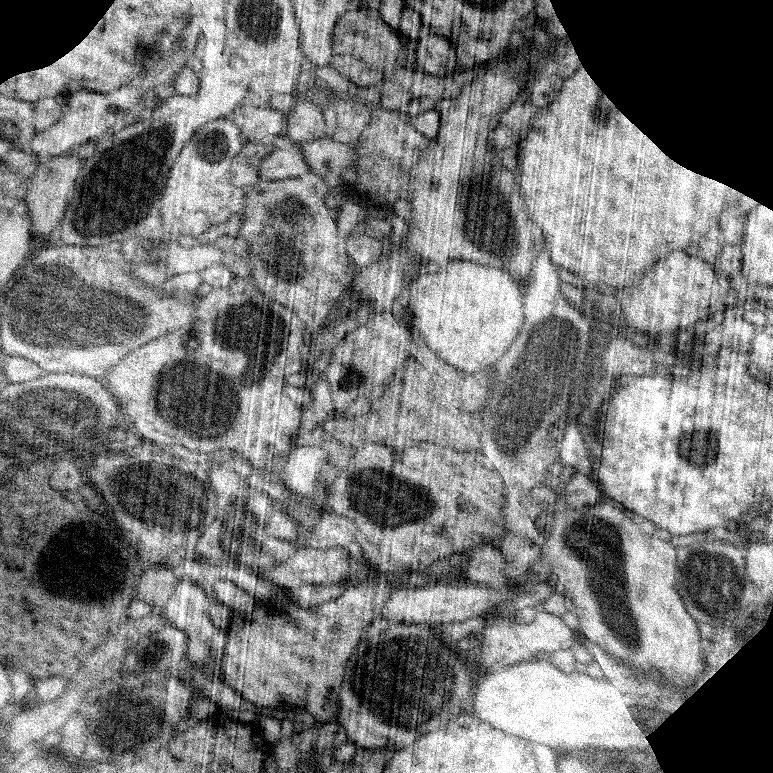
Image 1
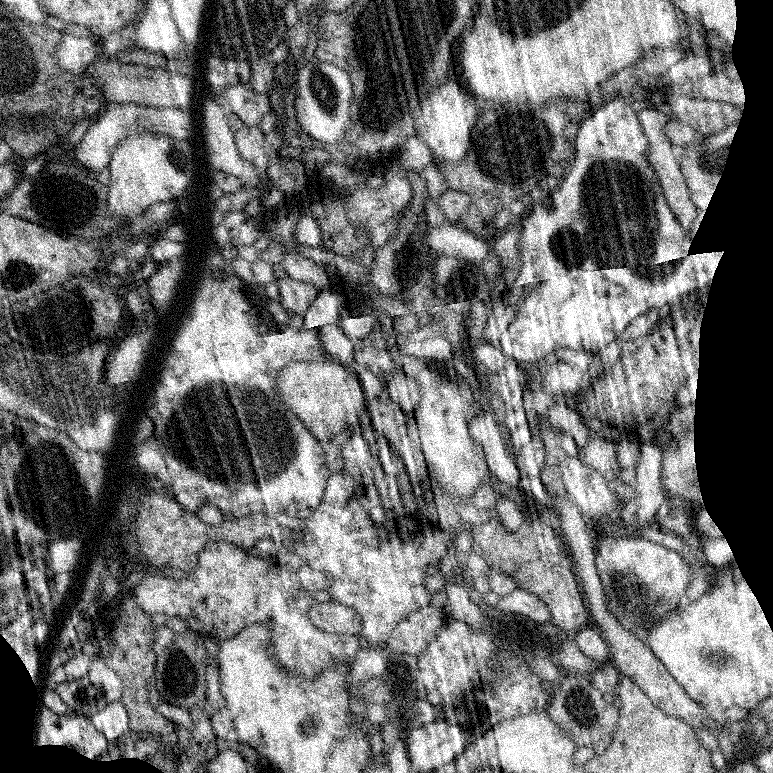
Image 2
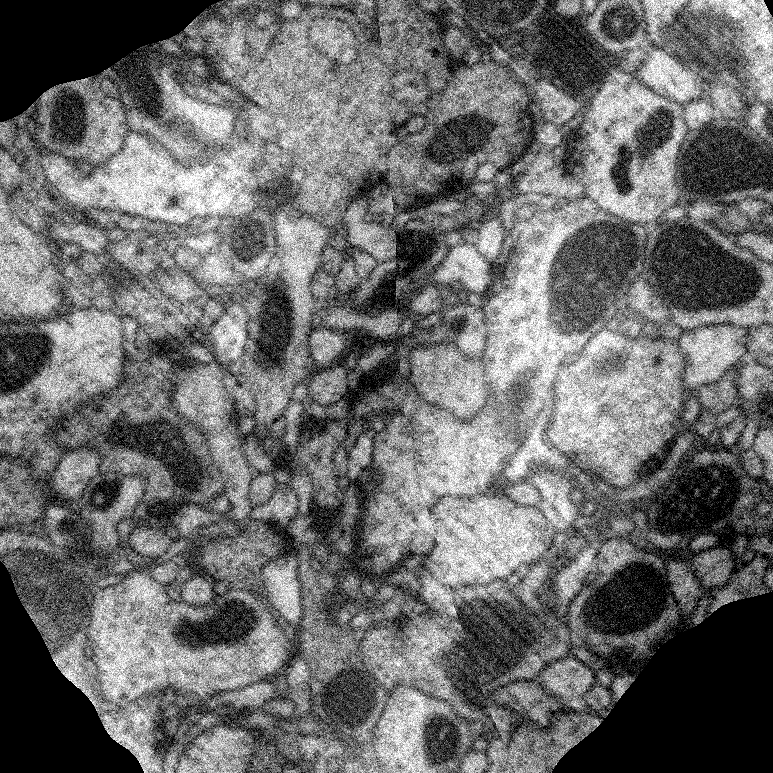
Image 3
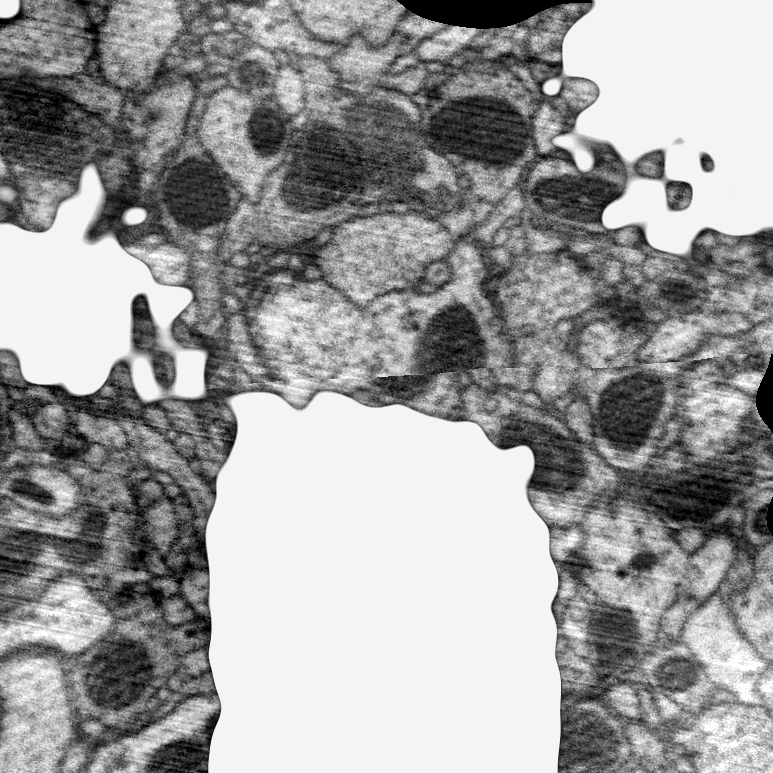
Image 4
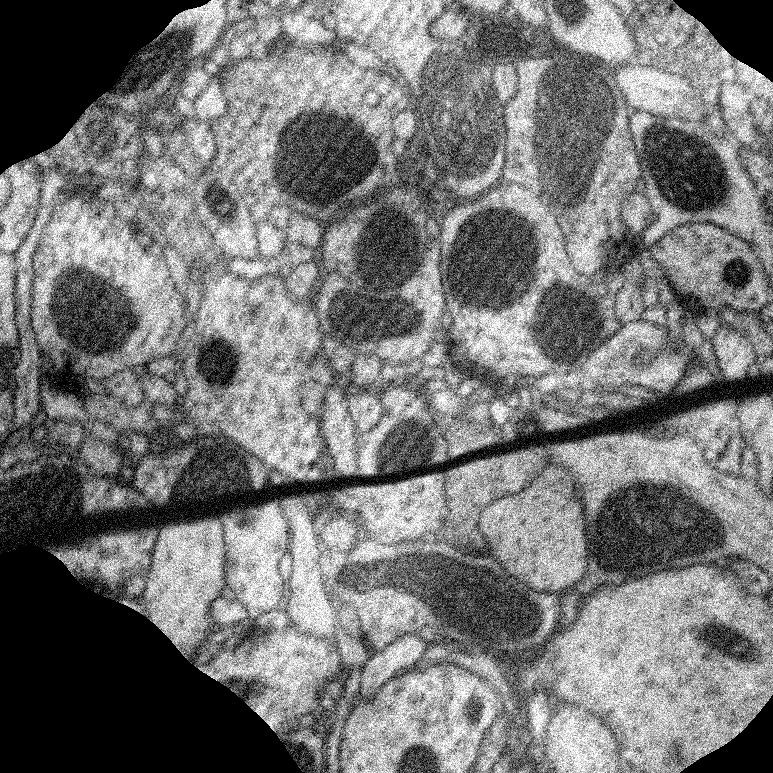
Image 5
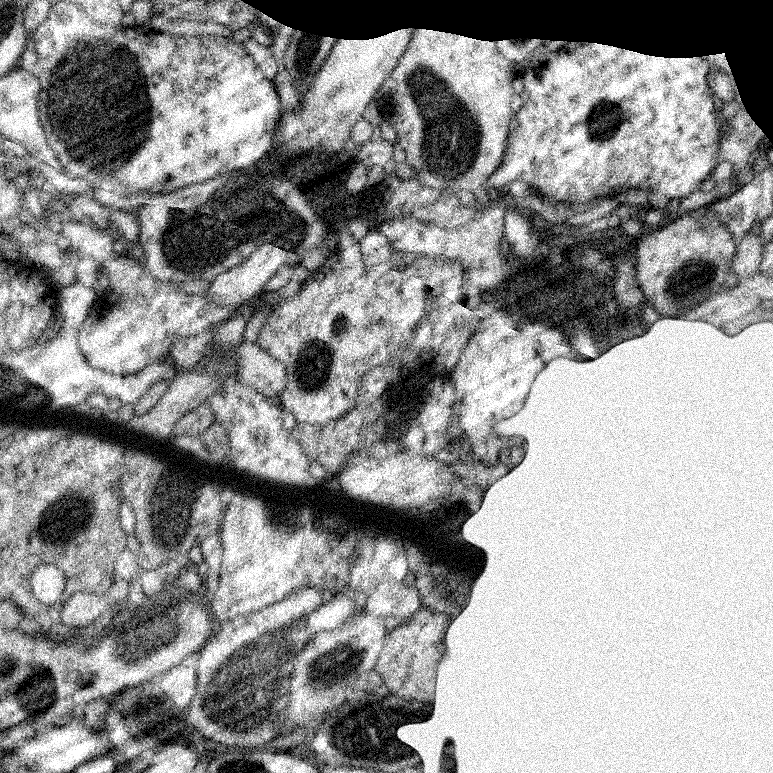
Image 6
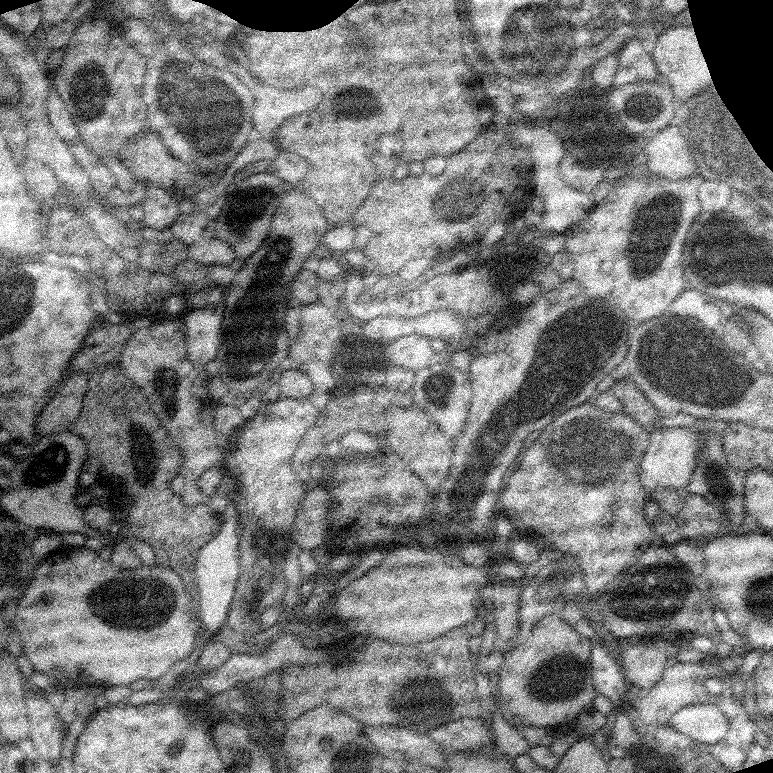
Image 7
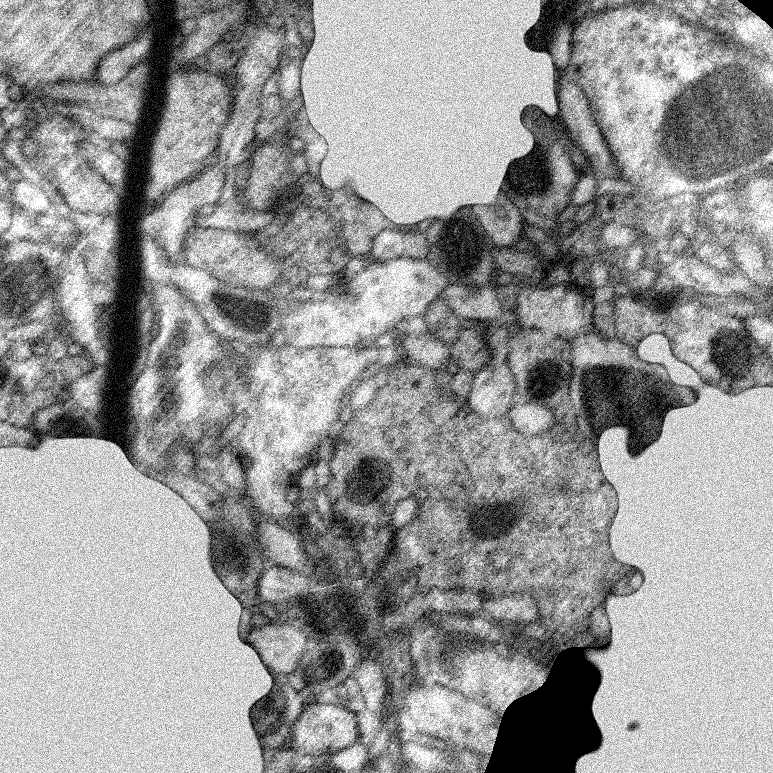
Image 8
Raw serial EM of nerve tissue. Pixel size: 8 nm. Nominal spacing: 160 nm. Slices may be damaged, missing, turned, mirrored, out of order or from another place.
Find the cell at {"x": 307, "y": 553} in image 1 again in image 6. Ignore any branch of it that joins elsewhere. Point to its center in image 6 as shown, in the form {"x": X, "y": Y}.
{"x": 189, "y": 391}

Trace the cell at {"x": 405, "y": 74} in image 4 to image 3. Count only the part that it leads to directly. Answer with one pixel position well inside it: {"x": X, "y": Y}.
{"x": 567, "y": 678}

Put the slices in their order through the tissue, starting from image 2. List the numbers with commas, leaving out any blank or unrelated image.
2, 4, 3, 7, 8, 6, 1, 5

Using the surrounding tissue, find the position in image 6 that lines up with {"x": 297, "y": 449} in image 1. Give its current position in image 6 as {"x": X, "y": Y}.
{"x": 297, "y": 471}

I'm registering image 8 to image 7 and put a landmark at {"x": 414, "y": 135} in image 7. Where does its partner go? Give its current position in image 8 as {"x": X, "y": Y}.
{"x": 442, "y": 518}

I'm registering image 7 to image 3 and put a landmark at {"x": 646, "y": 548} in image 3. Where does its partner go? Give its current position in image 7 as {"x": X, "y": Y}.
{"x": 585, "y": 631}

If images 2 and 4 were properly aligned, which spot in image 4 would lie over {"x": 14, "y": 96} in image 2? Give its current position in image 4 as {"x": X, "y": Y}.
{"x": 90, "y": 154}

